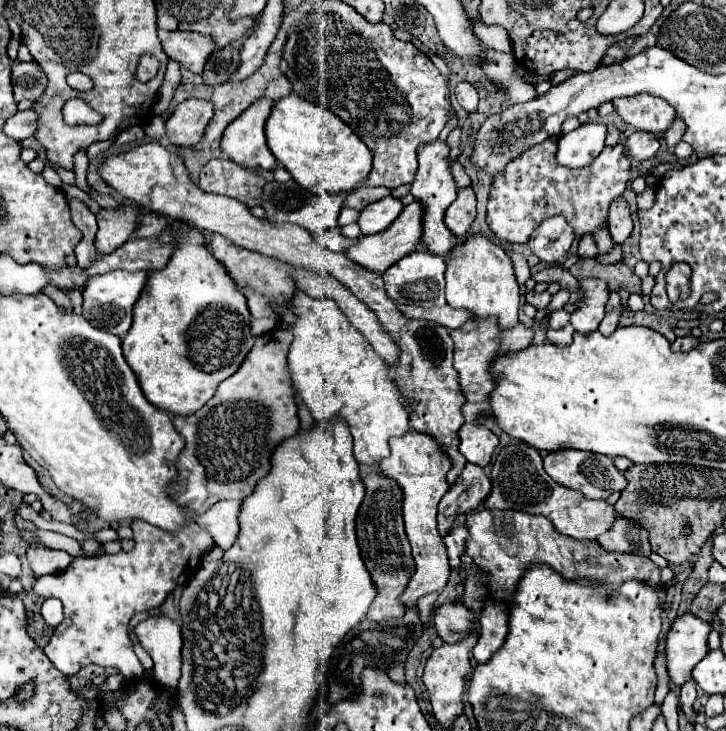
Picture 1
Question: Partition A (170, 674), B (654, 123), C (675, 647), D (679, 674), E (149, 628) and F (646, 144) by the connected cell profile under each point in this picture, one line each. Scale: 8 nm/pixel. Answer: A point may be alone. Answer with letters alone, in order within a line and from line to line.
A E
B
C D
F

